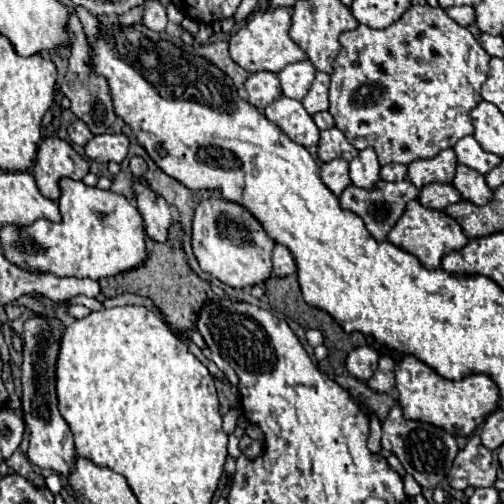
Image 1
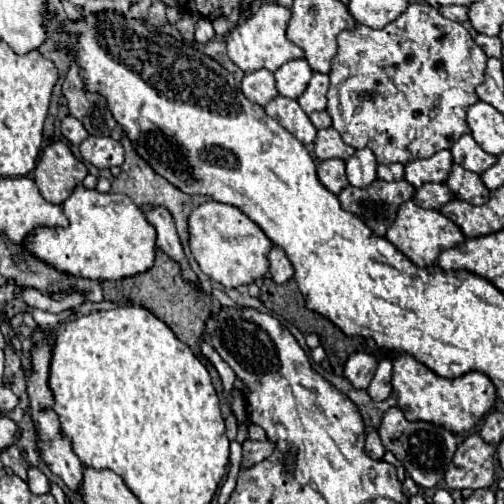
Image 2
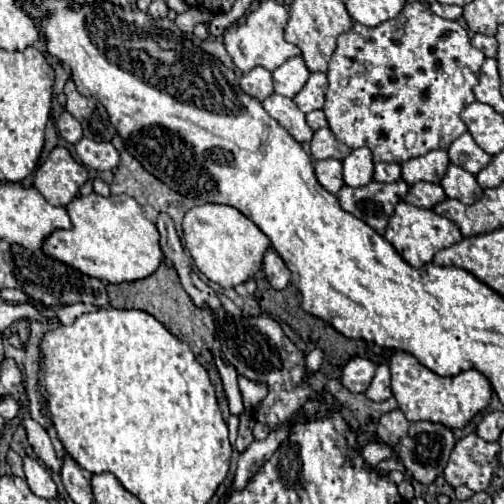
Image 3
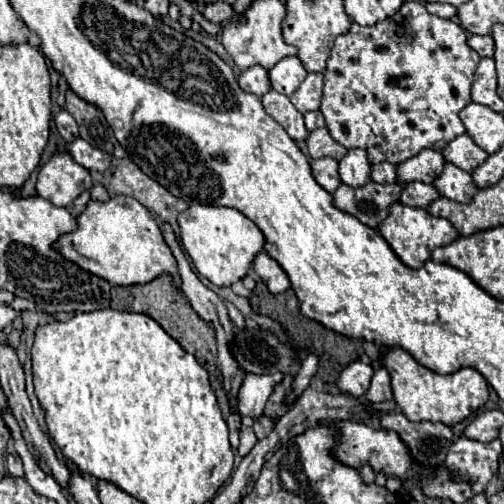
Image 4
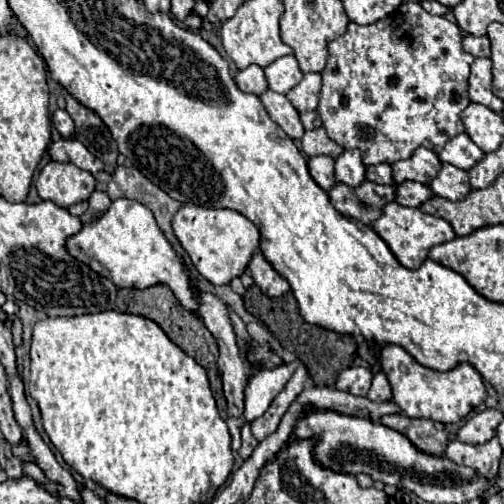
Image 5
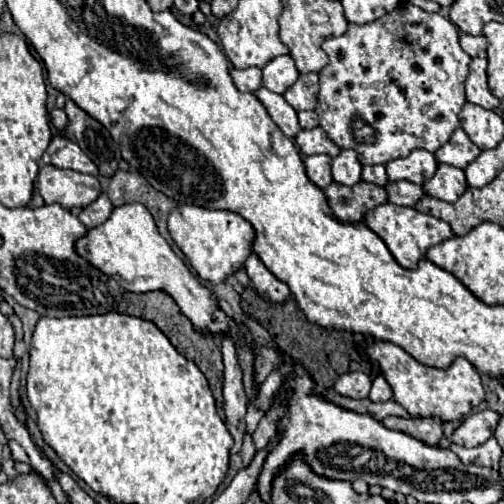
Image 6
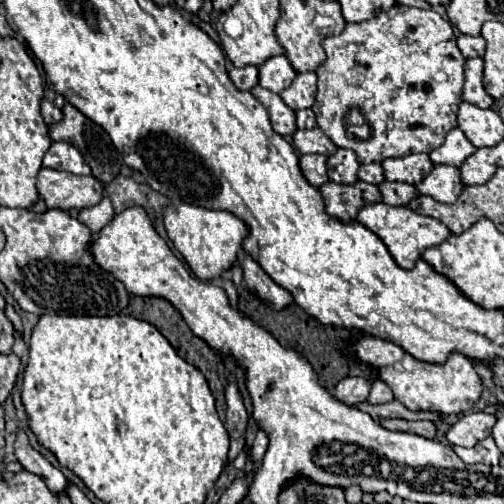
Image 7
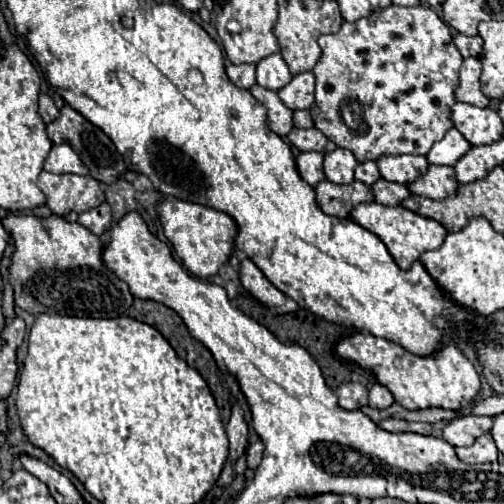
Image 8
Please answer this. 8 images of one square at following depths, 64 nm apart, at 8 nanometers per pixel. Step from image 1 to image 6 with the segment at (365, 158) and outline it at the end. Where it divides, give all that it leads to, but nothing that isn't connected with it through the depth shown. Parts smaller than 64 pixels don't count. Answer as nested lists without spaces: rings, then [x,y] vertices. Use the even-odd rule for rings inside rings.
[[[342,150],[332,158],[332,178],[338,184],[354,186],[360,182],[362,164],[358,162],[358,154],[354,150]]]

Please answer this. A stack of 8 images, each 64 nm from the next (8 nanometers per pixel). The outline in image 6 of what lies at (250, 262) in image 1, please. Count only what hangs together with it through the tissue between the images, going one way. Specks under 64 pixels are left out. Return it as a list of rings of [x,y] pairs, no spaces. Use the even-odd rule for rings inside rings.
[[[178,204],[168,216],[168,232],[190,266],[202,280],[218,284],[242,268],[250,256],[250,244],[254,240],[254,228],[240,214],[228,210],[208,210],[192,204]]]

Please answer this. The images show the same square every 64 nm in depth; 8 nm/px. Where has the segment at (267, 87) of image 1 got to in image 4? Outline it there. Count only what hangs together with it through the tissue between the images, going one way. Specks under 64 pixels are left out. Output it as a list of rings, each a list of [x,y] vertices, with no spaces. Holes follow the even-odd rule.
[[[252,66],[238,76],[238,84],[244,92],[252,92],[256,96],[264,96],[270,90],[268,72],[262,66]]]

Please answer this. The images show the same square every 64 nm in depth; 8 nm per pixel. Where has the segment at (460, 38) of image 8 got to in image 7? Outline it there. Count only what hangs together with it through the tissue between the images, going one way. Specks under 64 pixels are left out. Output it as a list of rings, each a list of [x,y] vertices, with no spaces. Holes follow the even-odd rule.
[[[458,36],[458,48],[466,58],[474,58],[474,56],[484,56],[484,46],[486,40],[482,36]]]

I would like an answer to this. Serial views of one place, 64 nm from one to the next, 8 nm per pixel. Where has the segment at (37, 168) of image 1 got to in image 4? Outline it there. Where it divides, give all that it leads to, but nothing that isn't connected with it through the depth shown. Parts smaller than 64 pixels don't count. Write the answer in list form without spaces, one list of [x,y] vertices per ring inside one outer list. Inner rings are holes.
[[[54,154],[38,172],[36,190],[54,206],[70,206],[82,192],[92,188],[92,176],[68,154]]]

